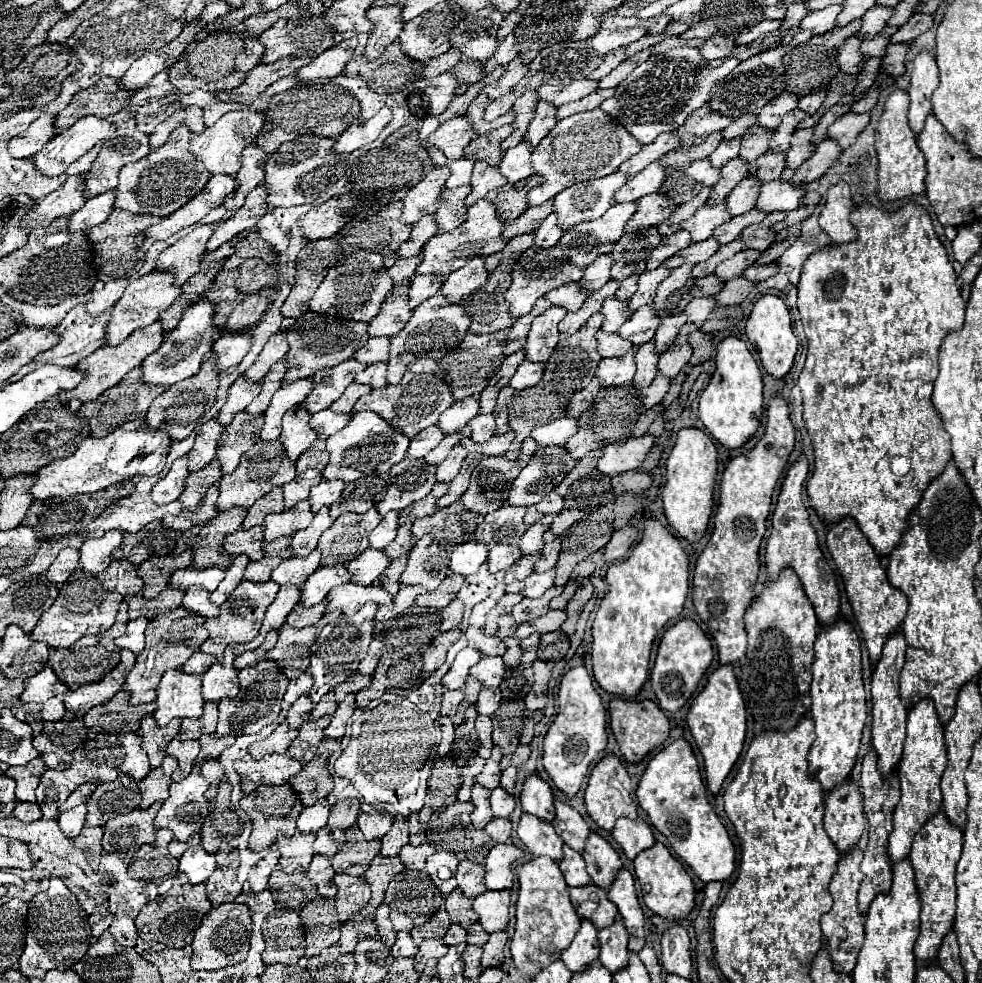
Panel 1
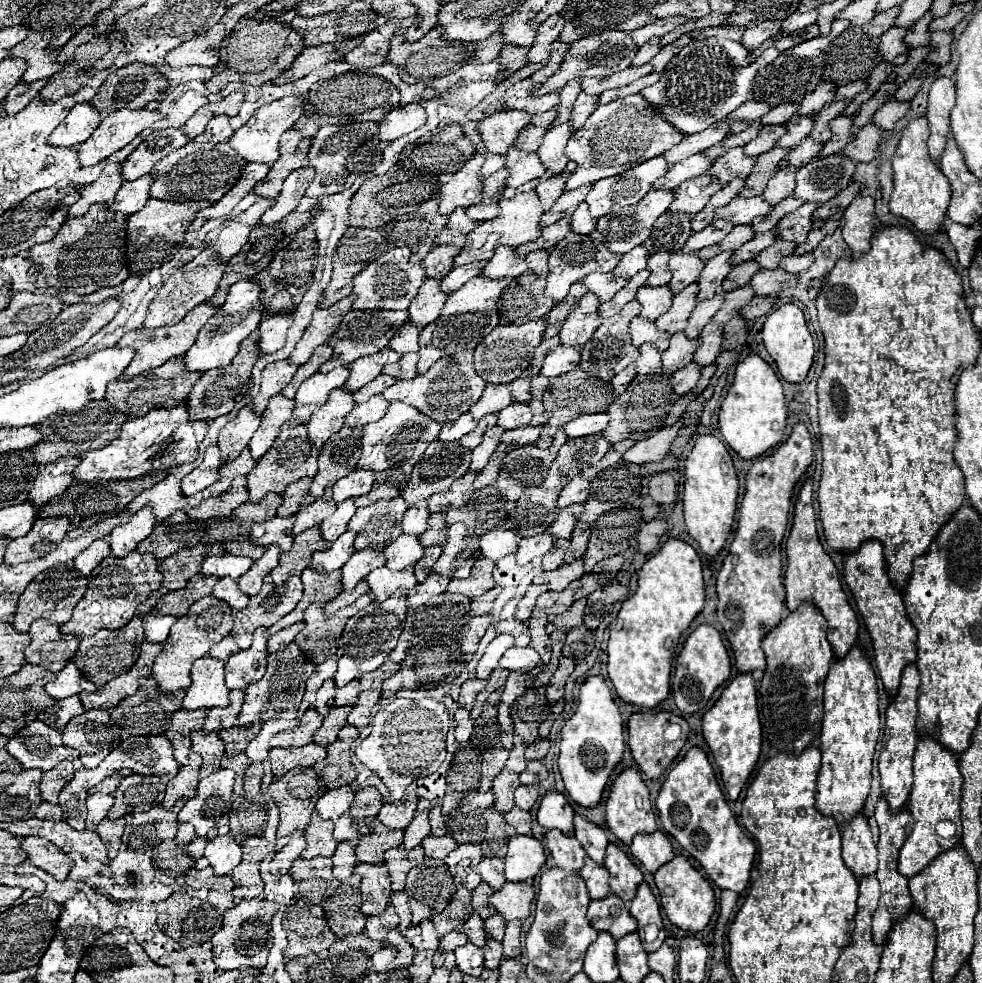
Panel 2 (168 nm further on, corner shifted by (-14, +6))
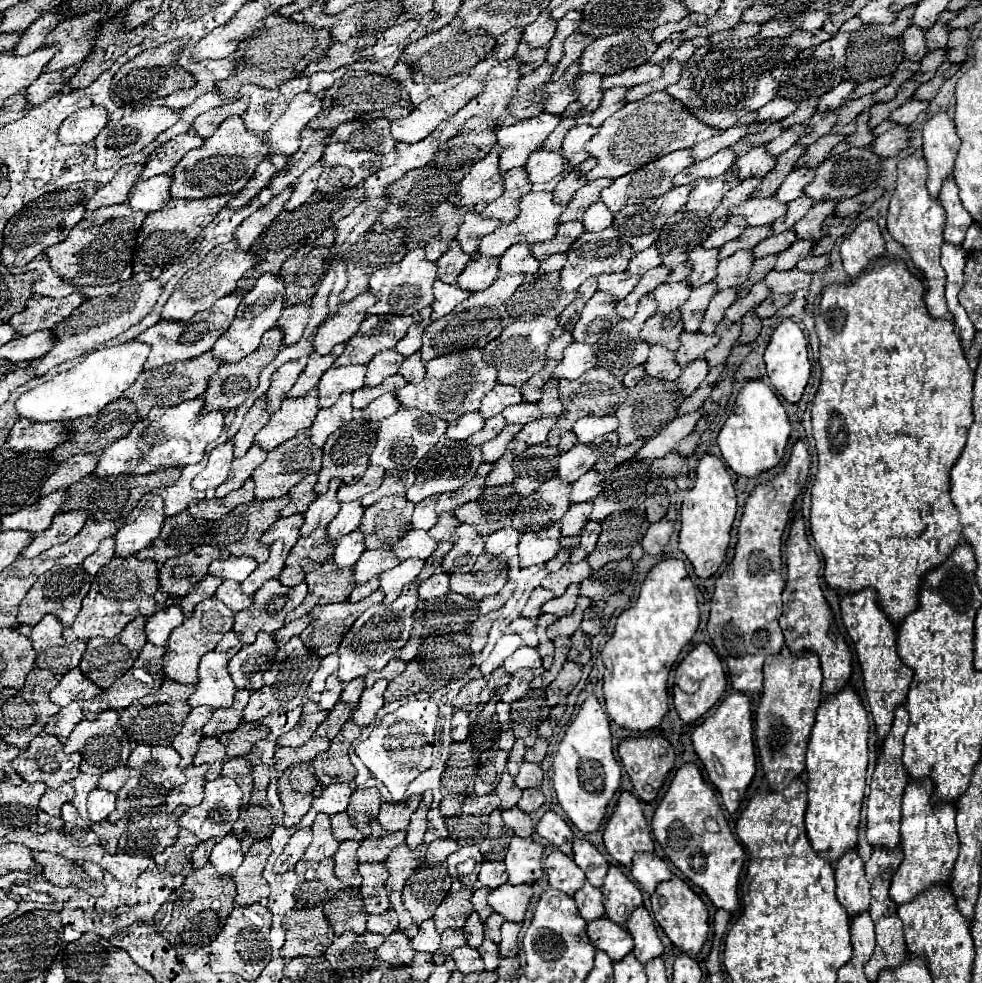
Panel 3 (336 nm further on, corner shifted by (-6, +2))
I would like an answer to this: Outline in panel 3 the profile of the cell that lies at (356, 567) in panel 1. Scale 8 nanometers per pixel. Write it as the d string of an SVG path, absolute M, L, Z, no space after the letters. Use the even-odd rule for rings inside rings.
M420 529L408 531L400 541L396 541L396 543L392 545L392 553L394 553L400 561L410 559L410 557L428 559L434 549L436 549L436 541L434 541L432 537L428 537L426 531L420 531Z

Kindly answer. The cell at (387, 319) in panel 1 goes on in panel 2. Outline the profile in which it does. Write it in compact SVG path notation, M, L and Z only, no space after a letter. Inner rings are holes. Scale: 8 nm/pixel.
M428 279L422 287L420 293L412 299L410 305L410 321L416 325L428 325L440 317L440 311L448 299L448 293L440 289L440 281Z

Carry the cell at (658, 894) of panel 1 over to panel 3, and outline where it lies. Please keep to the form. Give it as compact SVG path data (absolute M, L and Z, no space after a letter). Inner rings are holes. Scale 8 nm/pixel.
M674 875L672 879L662 881L662 885L656 887L656 893L652 893L652 913L676 947L692 957L698 955L708 935L708 909L704 901L680 877Z

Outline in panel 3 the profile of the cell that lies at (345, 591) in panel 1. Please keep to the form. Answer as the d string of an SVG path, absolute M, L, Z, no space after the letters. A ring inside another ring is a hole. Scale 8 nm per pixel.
M406 559L400 561L396 567L380 573L380 589L384 591L384 603L392 603L400 595L402 587L416 579L422 567L422 559Z

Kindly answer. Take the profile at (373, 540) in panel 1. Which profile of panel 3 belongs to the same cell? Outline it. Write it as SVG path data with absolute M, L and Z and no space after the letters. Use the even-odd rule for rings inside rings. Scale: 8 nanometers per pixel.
M428 497L428 499L424 499L424 501L420 501L416 505L416 509L412 513L412 525L414 525L414 529L428 531L436 523L438 515L434 513L434 505L436 505L436 497Z

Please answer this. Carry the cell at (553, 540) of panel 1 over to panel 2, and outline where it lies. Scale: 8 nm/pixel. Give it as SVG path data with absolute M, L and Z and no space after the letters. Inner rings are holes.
M576 523L576 529L572 533L572 547L566 551L564 559L568 563L572 563L574 559L580 559L588 547L588 539L590 539L590 525L588 523Z

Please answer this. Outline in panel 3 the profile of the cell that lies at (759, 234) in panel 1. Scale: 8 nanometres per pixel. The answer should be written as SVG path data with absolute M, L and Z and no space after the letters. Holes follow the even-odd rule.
M824 201L816 203L810 207L810 211L794 225L796 237L798 239L808 239L808 241L818 241L822 237L822 221L832 215L836 207L836 201Z

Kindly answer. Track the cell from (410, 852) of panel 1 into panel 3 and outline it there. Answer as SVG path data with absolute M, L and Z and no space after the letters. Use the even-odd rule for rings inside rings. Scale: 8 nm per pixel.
M450 838L435 839L427 846L426 861L428 863L442 863L447 857L458 850L456 841Z

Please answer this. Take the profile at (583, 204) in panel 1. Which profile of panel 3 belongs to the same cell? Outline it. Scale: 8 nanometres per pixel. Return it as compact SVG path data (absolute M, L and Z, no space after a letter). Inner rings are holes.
M684 149L684 151L674 151L674 153L668 153L656 161L650 161L648 165L620 177L620 179L614 179L614 183L606 189L600 191L600 199L604 201L604 205L608 205L608 209L612 213L618 213L620 209L624 209L626 205L640 205L642 201L646 199L652 199L652 197L658 197L662 195L664 191L668 191L672 187L672 177L676 173L680 173L684 167L692 165L694 159L692 159L692 153L690 149Z

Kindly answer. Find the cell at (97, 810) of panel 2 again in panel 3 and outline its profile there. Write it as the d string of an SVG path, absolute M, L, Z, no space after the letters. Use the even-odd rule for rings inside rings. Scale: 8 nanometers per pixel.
M94 789L88 795L88 819L90 821L102 821L114 811L114 801L116 795L104 789Z

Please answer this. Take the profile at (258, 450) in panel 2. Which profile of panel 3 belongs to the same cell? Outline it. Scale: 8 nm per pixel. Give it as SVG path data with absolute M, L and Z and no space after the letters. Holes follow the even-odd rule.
M316 387L298 399L284 399L282 407L270 417L268 425L256 433L254 445L260 445L264 451L272 451L280 443L284 443L288 437L294 437L300 429L306 429L312 425L316 413Z

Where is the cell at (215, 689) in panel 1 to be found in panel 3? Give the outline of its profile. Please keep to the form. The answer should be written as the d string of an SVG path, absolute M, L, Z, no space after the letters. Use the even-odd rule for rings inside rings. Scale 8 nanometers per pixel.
M258 633L256 641L252 645L242 647L230 661L228 661L228 673L238 689L260 689L262 673L270 667L270 661L276 653L276 645L272 641L272 635Z

